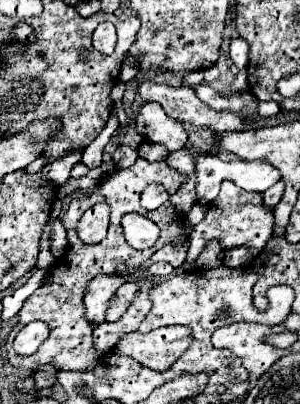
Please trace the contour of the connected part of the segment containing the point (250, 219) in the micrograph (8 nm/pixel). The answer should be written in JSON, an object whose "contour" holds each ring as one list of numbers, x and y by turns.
{"contour":[[222,182,220,194,210,204,206,218,193,227,190,235,190,246,187,252,184,270,192,272,194,261,198,258,204,242,212,240,212,238,224,238,224,248,234,248,234,246,248,246,252,250,254,256,258,256,264,248,264,244,268,242,268,238,272,236,272,228,274,228,274,216,272,210,264,206,262,202,262,194,258,192,244,192,240,190,234,182]]}

